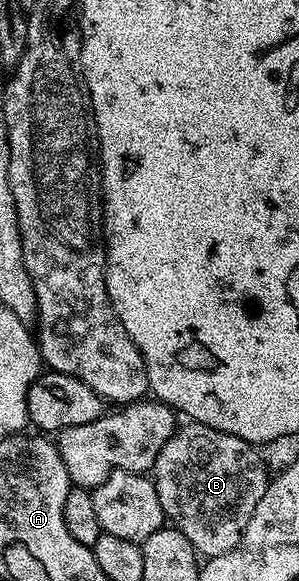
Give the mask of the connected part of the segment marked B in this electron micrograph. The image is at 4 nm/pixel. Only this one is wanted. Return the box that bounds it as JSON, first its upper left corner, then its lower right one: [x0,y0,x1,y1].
[151,421,271,557]

